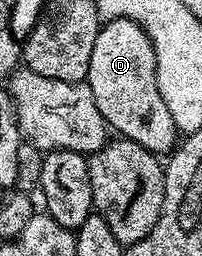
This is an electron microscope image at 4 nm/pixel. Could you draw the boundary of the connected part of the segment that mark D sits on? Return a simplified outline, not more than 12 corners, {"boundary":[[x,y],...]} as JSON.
{"boundary":[[112,18],[88,64],[111,131],[155,156],[175,149],[140,24]]}

